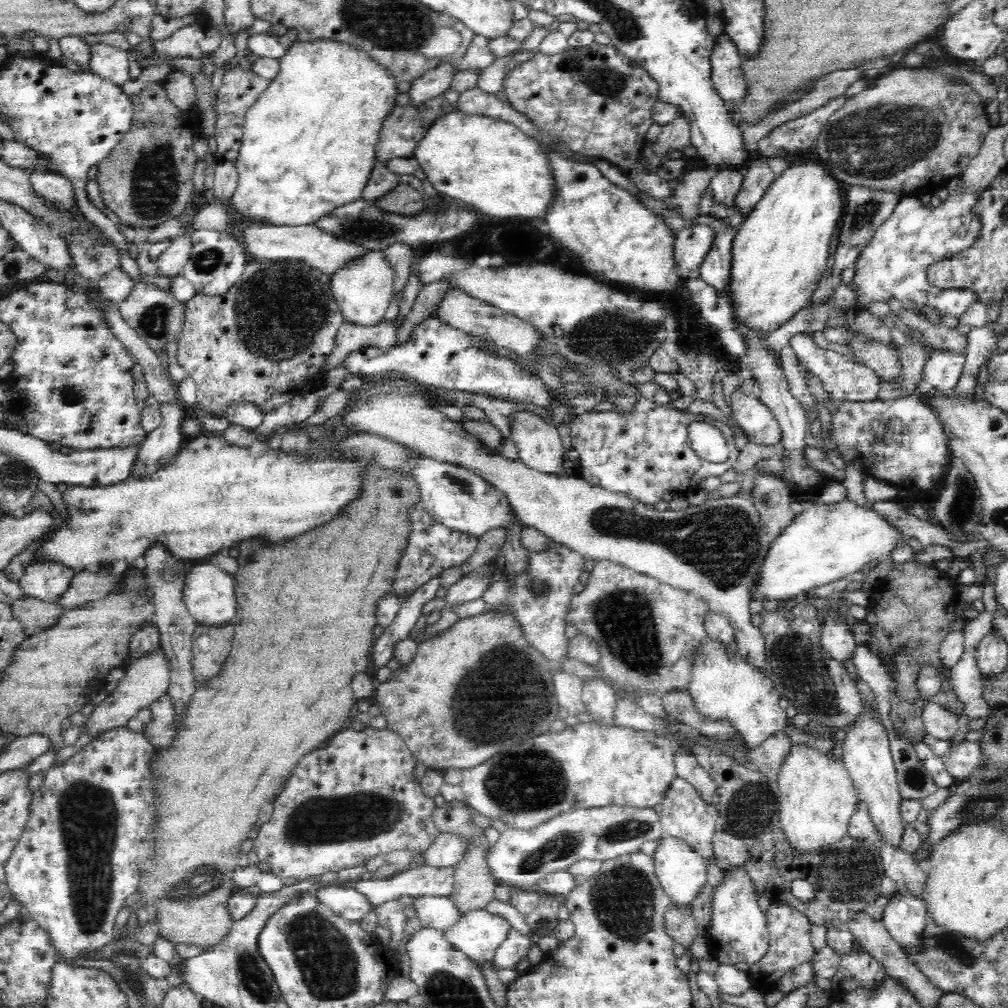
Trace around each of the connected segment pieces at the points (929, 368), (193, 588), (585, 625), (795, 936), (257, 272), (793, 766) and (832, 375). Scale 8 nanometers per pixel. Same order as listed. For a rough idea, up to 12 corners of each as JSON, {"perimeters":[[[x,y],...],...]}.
{"perimeters":[[[932,350],[923,368],[926,384],[951,392],[965,355]],[[212,563],[185,574],[181,595],[200,625],[236,614],[233,575]],[[607,559],[566,624],[618,688],[686,691],[708,604]],[[777,899],[765,917],[766,954],[748,968],[766,995],[790,968],[810,962],[812,924]],[[247,261],[184,302],[175,359],[214,415],[321,380],[331,277]],[[792,745],[779,826],[802,856],[846,836],[858,810],[843,759]],[[811,335],[789,338],[798,364],[834,400],[879,399],[876,373]]]}

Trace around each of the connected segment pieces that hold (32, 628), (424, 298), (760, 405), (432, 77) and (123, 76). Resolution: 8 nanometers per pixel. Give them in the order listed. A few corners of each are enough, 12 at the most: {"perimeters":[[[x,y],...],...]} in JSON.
{"perimeters":[[[24,597],[10,604],[29,637],[52,626],[64,608]],[[446,281],[426,285],[396,329],[403,345],[447,295]],[[736,395],[731,416],[754,444],[778,444],[771,410],[755,395]],[[453,64],[428,70],[408,90],[418,108],[450,89]],[[90,44],[91,73],[120,88],[130,80],[128,52]]]}

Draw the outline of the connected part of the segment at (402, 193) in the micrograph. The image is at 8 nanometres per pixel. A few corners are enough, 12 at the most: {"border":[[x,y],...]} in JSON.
{"border":[[400,182],[372,206],[404,216],[425,210],[422,194]]}

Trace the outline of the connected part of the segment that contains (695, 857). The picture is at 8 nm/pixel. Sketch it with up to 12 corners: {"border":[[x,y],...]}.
{"border":[[663,833],[652,856],[671,902],[692,905],[705,858]]}

